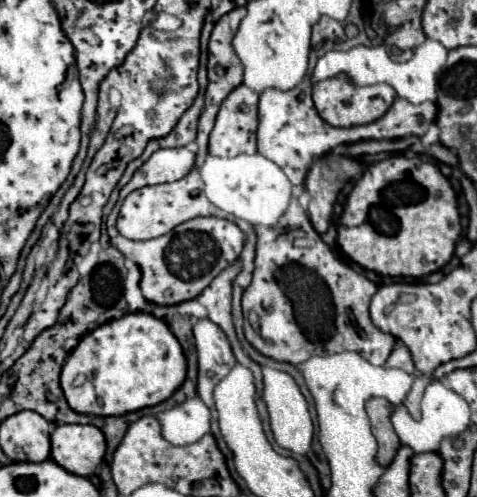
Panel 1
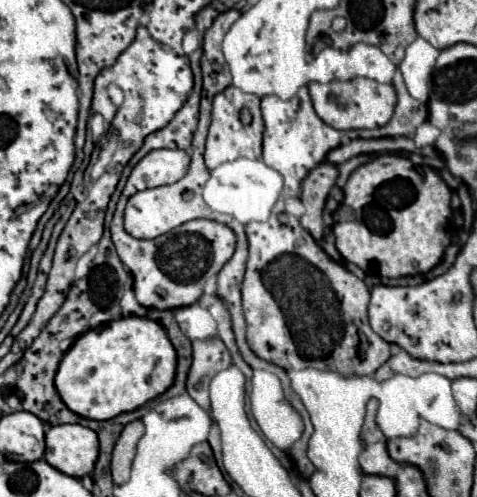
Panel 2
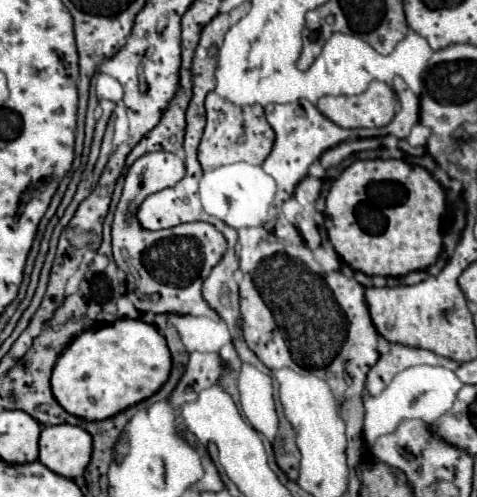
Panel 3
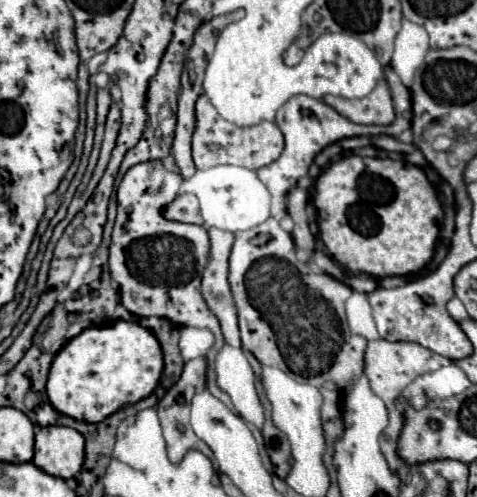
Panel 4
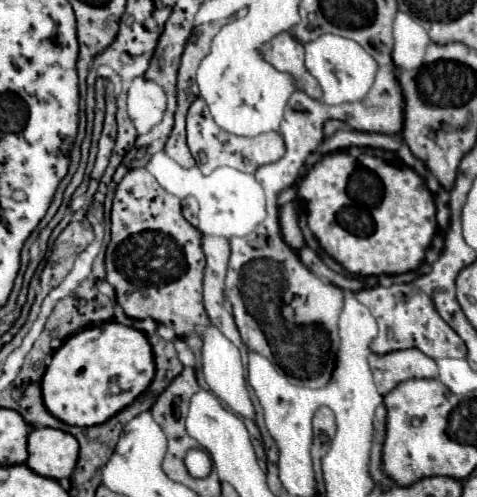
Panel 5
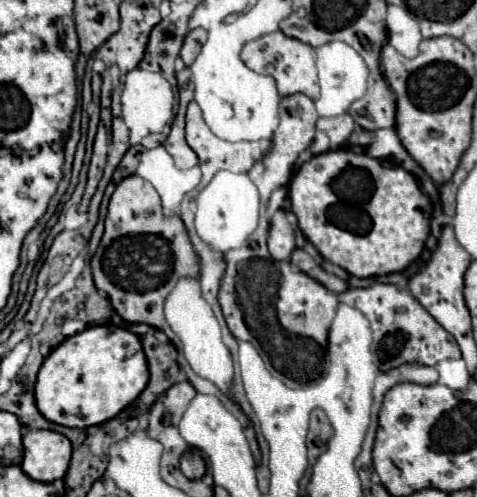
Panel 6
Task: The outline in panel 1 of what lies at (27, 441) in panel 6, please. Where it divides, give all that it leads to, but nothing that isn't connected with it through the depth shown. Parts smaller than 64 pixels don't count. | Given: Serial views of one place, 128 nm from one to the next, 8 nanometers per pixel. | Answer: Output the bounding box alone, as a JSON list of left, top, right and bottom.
[52,424,106,476]

